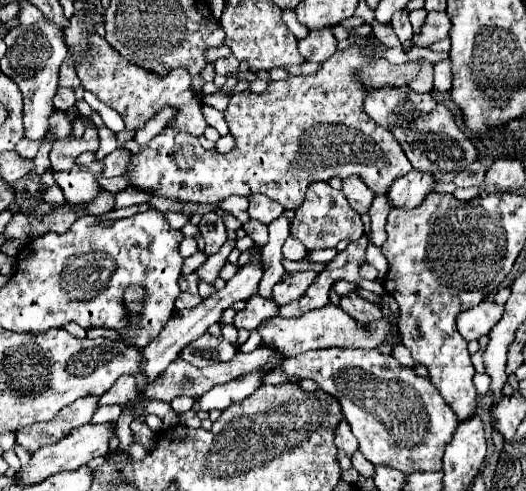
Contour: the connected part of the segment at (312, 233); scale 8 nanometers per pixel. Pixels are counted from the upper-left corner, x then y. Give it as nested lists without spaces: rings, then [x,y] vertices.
[[[321,181],[309,185],[303,205],[295,211],[291,235],[299,239],[307,249],[325,249],[325,247],[335,247],[343,239],[357,241],[363,235],[363,223],[359,213],[347,205],[343,193],[333,189],[329,183]]]

